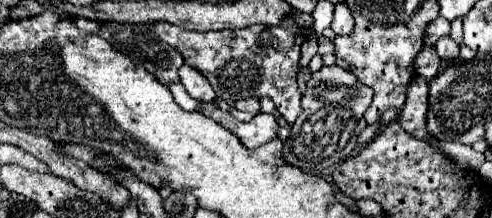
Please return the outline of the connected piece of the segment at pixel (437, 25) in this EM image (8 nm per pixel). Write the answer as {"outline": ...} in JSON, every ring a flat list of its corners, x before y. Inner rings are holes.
{"outline":[[438,16,436,20,432,20,432,22,428,24,426,34,424,34,424,44,434,46,436,40,438,40,440,36,448,34,448,32,450,32,450,22,446,22,446,20,442,20,442,16]]}

